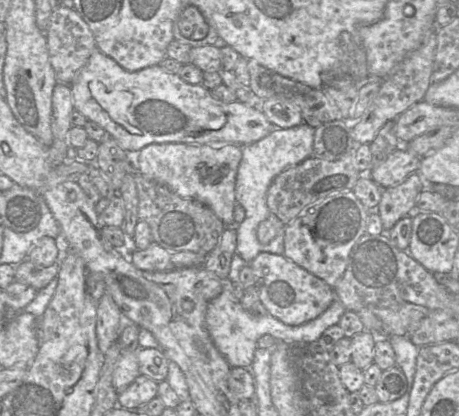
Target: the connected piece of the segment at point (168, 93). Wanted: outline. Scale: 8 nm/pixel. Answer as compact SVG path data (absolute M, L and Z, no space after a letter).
M95 48L89 58L88 63L78 73L74 81L71 83L70 87L74 109L85 116L88 121L93 121L101 126L107 132L108 136L114 139L119 144L119 146L128 153L138 153L142 148L149 144L162 143L235 144L239 146L246 146L266 137L274 129L274 126L268 121L260 108L252 108L239 101L235 101L232 103L222 102L214 98L211 94L211 90L208 90L203 85L192 85L186 83L180 78L178 74L170 73L159 65L147 67L135 72L126 71L115 60L105 55L97 48Z

